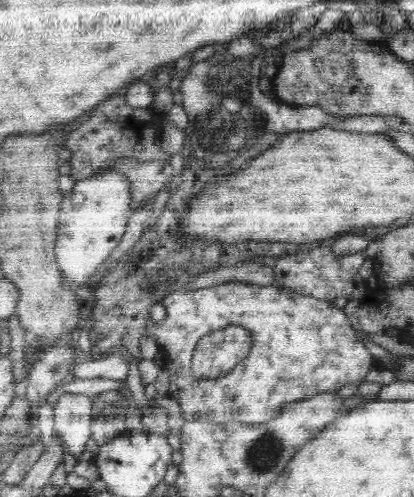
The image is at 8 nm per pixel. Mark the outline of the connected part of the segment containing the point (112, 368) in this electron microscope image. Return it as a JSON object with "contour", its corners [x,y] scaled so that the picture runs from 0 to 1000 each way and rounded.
{"contour":[[[275,704],[244,724],[188,724],[188,728],[176,734],[164,765],[246,759],[297,769],[304,767],[302,761],[312,746],[312,734],[307,732],[307,724],[297,720],[295,704],[290,708]]]}

